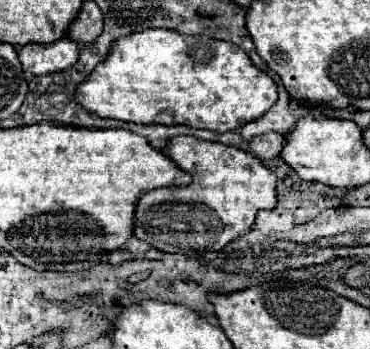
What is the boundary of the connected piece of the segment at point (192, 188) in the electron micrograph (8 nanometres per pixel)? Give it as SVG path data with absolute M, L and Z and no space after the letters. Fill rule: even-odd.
M175 136L163 150L173 162L193 176L187 188L159 188L145 194L135 210L135 236L157 250L173 254L217 252L231 240L247 234L259 210L277 206L277 178L257 156L235 146ZM183 232L201 232L201 242L181 242Z

